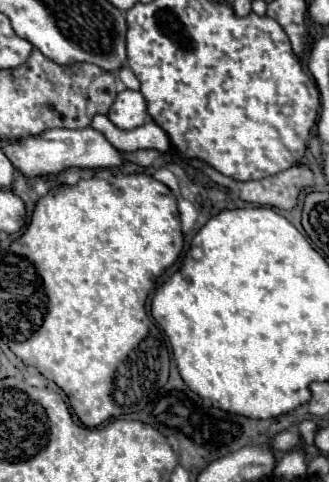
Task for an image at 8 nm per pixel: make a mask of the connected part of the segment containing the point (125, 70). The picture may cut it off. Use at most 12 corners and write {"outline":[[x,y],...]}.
{"outline":[[128,65],[118,69],[118,77],[130,89],[138,89],[140,81]]}

